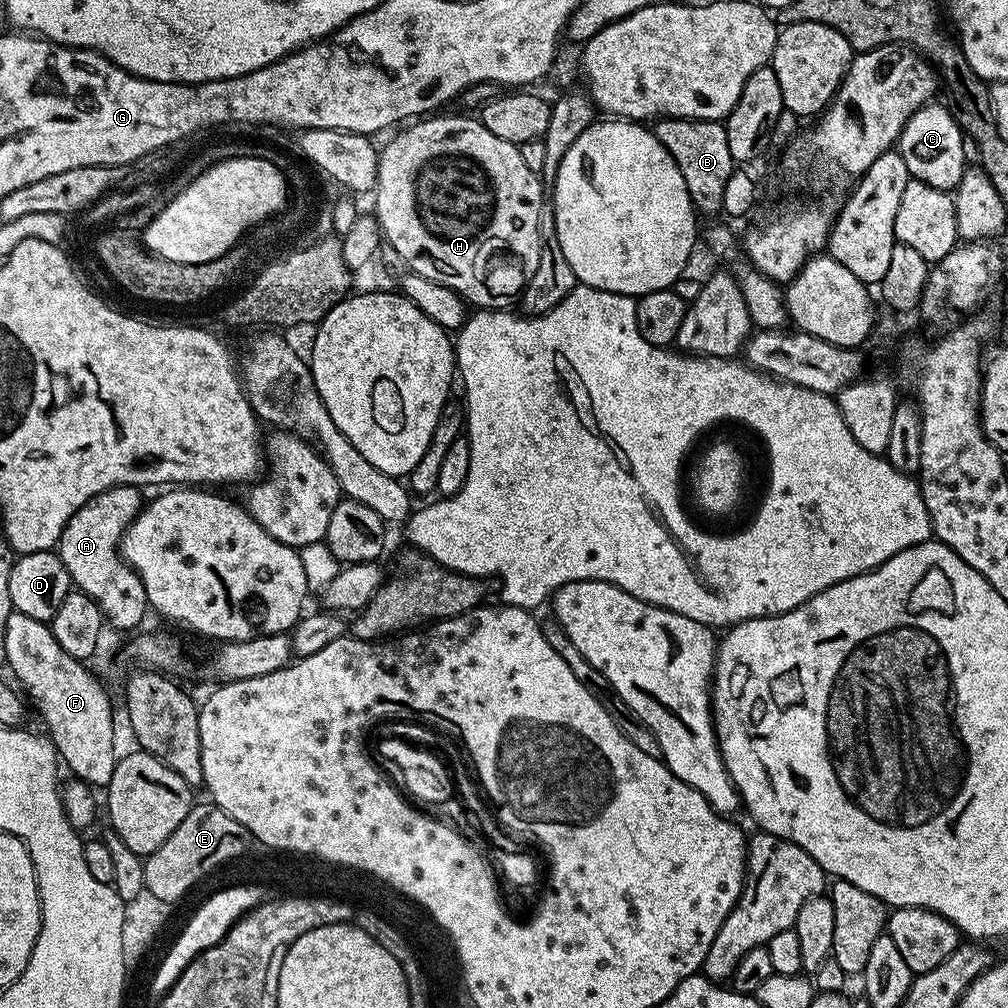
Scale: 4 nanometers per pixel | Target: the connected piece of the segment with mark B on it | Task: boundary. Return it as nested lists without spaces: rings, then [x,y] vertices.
[[[666,118],[659,121],[655,134],[679,166],[695,209],[701,214],[720,214],[725,185],[736,168],[730,154],[727,127],[719,121]]]

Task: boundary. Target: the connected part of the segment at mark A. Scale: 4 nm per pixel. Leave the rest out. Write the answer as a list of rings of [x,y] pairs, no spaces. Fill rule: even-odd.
[[[121,486],[109,488],[101,496],[95,496],[89,504],[84,504],[68,519],[68,525],[62,530],[58,545],[60,561],[66,566],[73,585],[94,600],[100,608],[100,613],[104,615],[105,621],[116,628],[136,628],[147,618],[148,612],[150,613],[146,586],[142,586],[139,574],[118,551],[118,545],[124,533],[127,532],[128,525],[136,519],[142,508],[140,496],[136,492],[139,491],[135,487]]]

